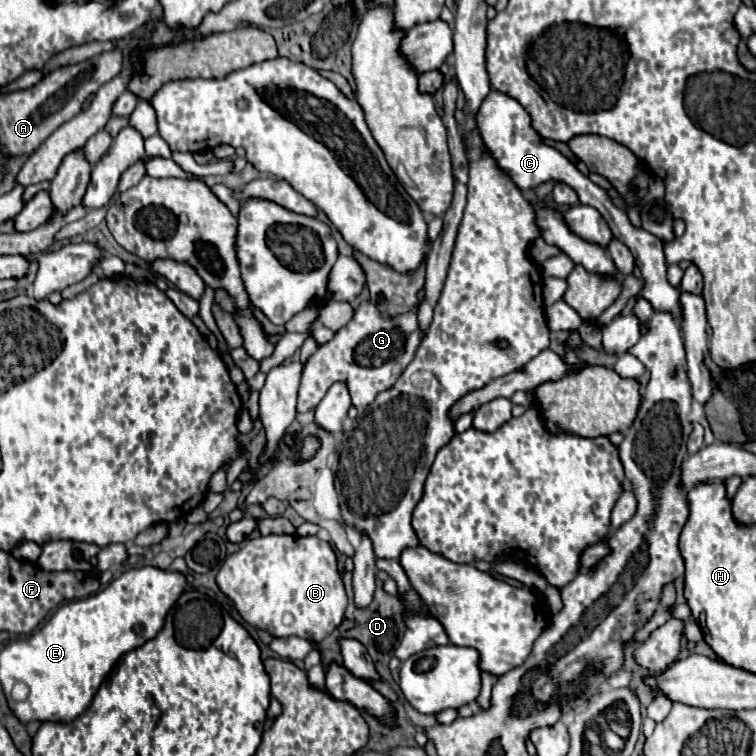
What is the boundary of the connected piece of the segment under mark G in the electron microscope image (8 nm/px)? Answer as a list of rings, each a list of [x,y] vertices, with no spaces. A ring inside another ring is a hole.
[[[362,302],[354,318],[342,330],[338,330],[330,342],[322,344],[304,364],[298,390],[298,412],[314,410],[334,382],[346,384],[356,410],[370,406],[380,392],[396,384],[400,374],[412,362],[420,340],[422,334],[416,324],[416,310],[392,320],[382,320],[370,302]]]

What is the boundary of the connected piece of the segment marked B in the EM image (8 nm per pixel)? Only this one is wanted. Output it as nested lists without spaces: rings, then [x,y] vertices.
[[[270,534],[246,540],[238,552],[224,560],[216,582],[248,624],[270,632],[274,638],[300,636],[322,642],[340,626],[346,610],[336,552],[330,542],[318,536]]]

